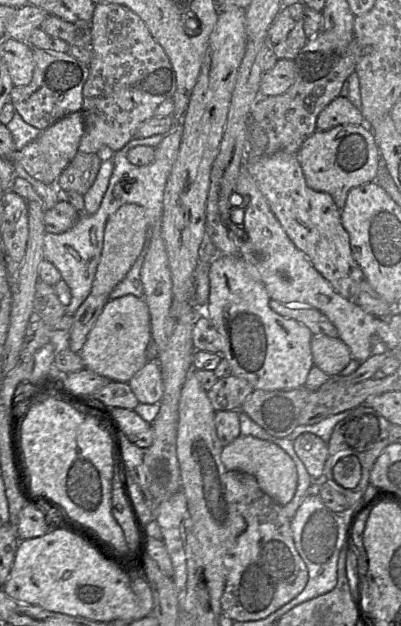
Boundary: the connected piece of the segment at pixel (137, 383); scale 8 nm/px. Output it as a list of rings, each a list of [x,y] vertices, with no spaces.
[[[148,361],[128,381],[139,403],[160,403],[163,397],[163,378],[157,361]]]

